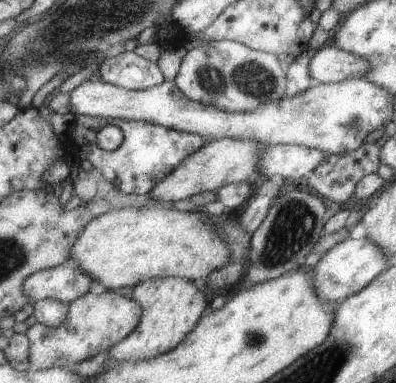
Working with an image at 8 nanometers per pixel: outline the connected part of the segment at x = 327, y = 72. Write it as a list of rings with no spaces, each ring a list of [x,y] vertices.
[[[334,45],[317,51],[309,65],[310,75],[318,83],[323,84],[362,78],[371,69],[372,66],[367,59],[348,53]]]

